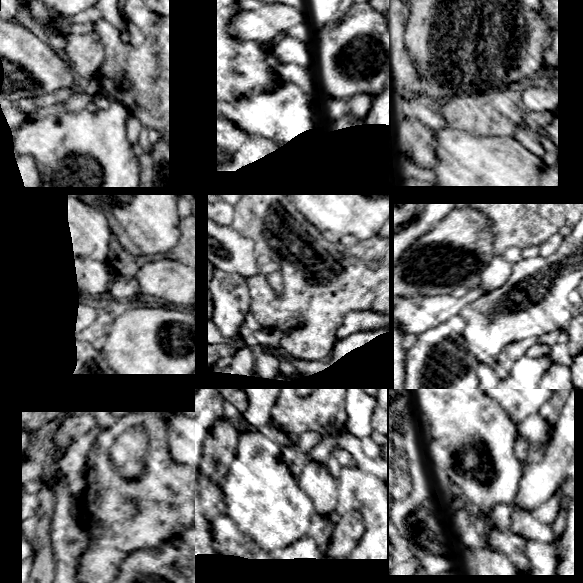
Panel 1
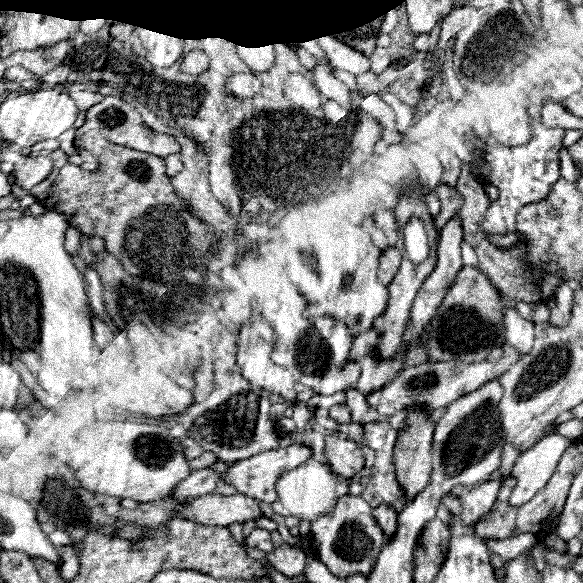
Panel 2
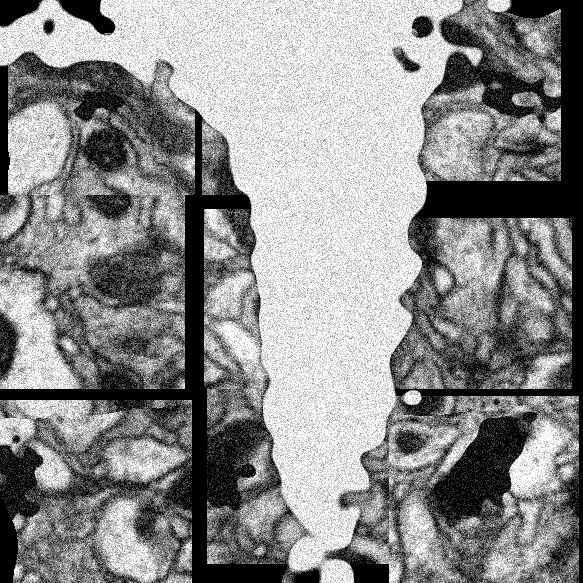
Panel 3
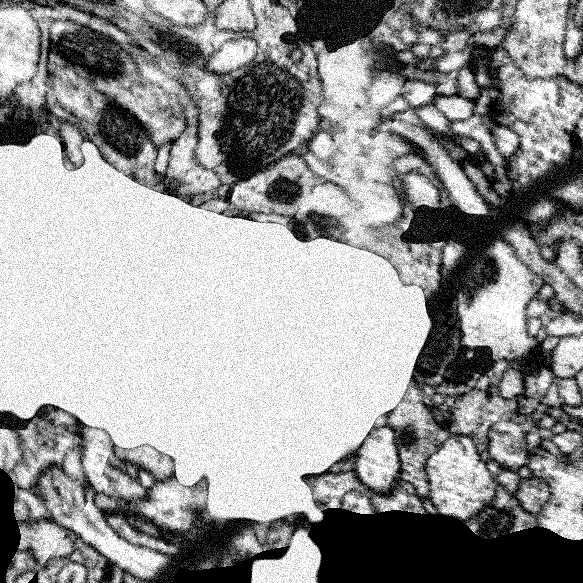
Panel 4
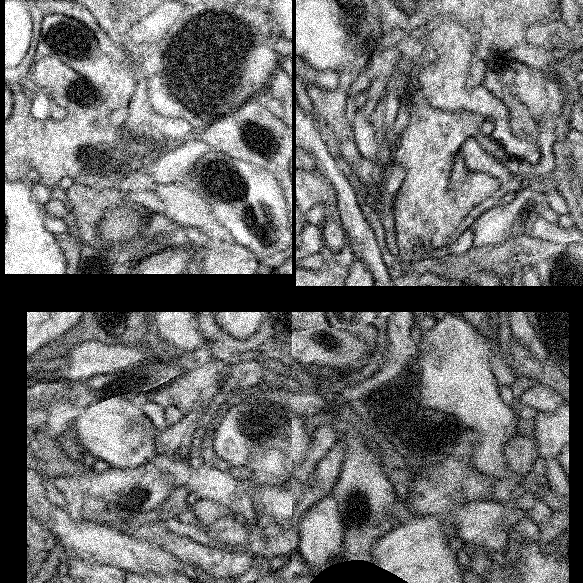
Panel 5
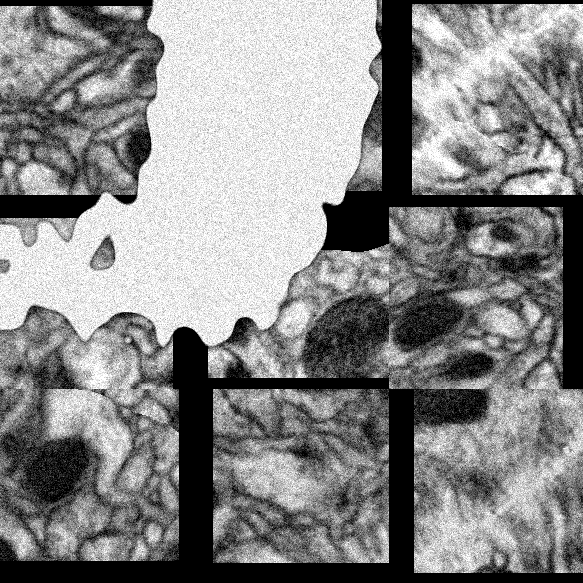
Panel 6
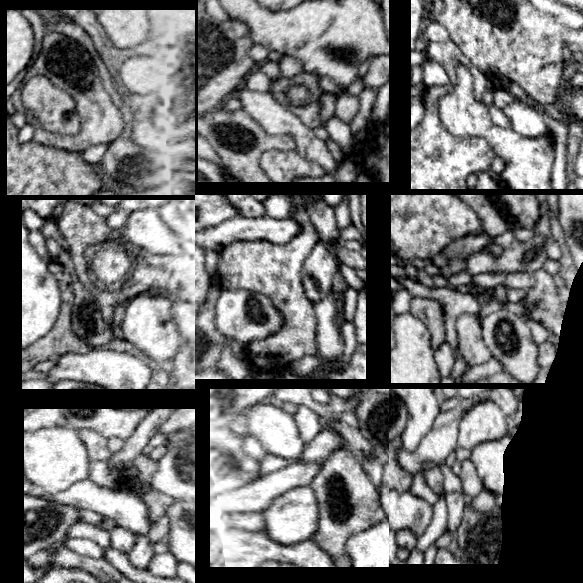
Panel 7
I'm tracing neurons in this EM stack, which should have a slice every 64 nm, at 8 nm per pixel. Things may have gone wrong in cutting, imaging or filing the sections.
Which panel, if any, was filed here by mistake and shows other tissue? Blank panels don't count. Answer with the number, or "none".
none

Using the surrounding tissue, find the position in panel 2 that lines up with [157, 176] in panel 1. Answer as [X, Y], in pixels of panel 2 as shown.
[108, 294]

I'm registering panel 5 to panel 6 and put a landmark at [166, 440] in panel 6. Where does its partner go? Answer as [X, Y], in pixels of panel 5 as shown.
[552, 429]

